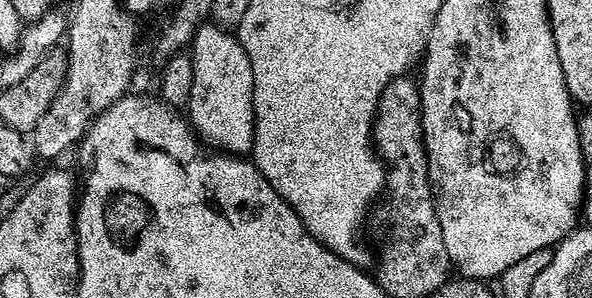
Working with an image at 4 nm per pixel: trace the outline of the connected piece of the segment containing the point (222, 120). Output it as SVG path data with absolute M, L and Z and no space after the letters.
M204 22L194 34L190 55L194 66L194 87L190 89L186 116L196 129L197 136L205 145L224 154L251 153L254 140L254 70L250 66L246 50L240 45L239 35L221 28L219 24Z

